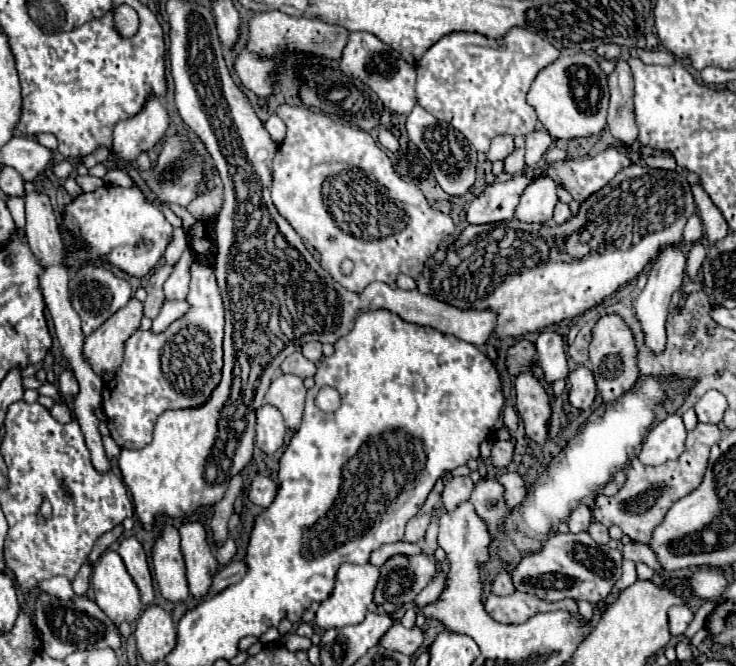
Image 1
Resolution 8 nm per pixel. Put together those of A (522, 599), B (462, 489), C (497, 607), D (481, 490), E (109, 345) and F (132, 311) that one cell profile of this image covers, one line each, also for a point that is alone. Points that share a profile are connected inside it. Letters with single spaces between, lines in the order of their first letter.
A C
B
D
E F

